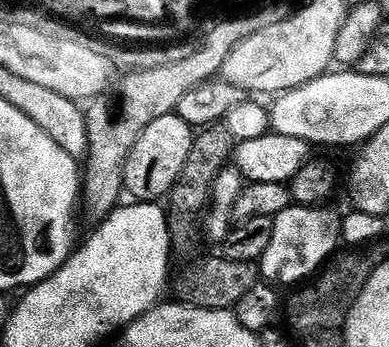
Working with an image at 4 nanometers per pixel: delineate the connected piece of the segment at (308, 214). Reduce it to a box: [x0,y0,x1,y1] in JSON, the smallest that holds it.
[259,203,342,284]

